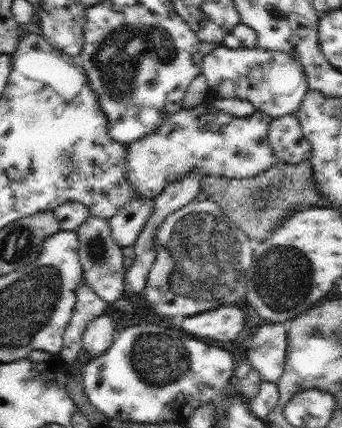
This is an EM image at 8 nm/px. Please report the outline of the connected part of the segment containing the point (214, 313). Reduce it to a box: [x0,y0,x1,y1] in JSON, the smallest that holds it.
[182,304,244,343]

